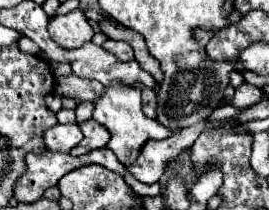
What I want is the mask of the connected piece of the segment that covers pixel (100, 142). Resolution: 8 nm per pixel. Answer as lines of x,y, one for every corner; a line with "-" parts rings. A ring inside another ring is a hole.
88,120
84,124
80,124
82,128
82,142
70,150
70,156
82,156
90,150
96,150
96,148
104,148
110,140
110,134
106,132
106,128
102,128
102,124
98,124
96,120

